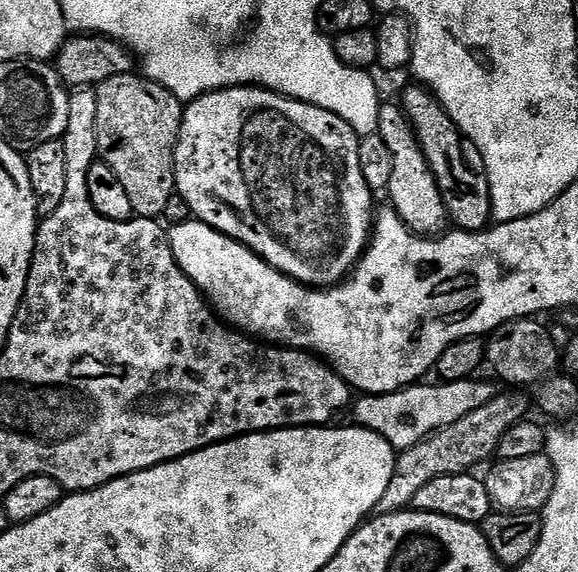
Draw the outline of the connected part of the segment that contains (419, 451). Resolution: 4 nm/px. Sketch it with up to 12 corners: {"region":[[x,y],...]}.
{"region":[[521,390],[468,417],[394,460],[377,514],[409,508],[416,489],[475,470],[527,418]]}

